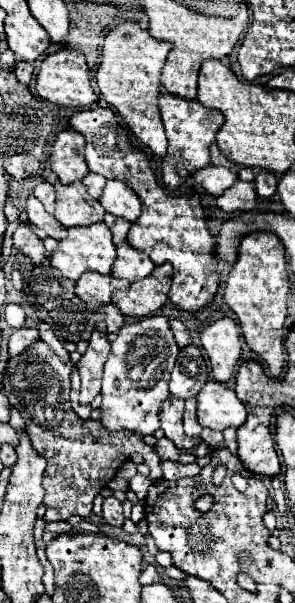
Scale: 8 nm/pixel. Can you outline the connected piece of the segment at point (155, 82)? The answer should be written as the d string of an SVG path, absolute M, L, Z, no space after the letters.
M123 21L105 33L101 51L103 61L95 73L101 97L123 117L127 127L159 157L163 157L167 151L167 137L157 107L157 97L161 93L159 75L171 47L173 45L169 41L153 39L149 31L139 27L139 23Z

